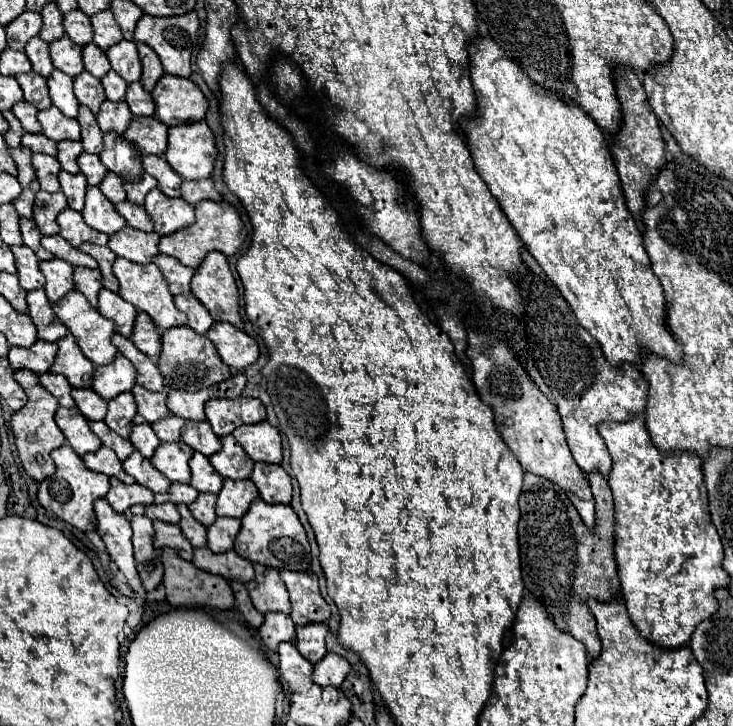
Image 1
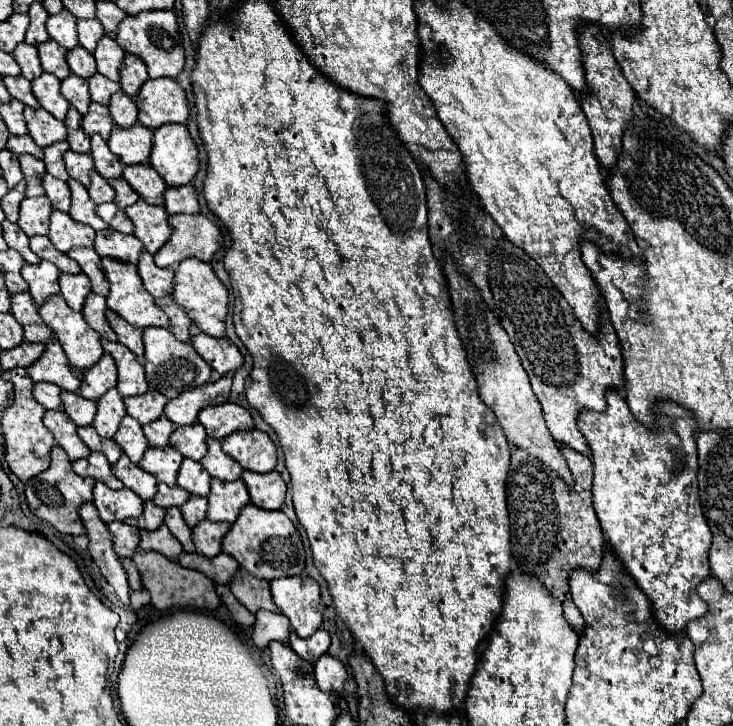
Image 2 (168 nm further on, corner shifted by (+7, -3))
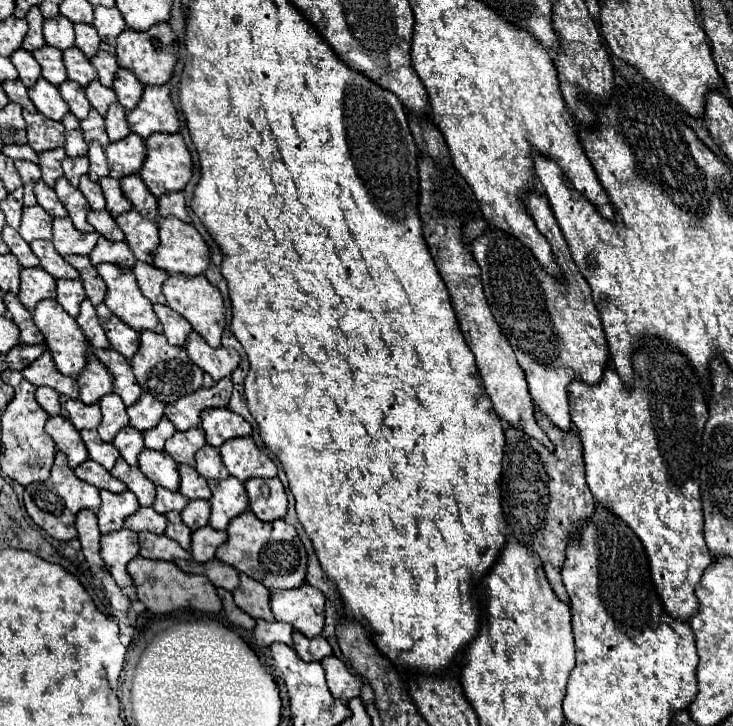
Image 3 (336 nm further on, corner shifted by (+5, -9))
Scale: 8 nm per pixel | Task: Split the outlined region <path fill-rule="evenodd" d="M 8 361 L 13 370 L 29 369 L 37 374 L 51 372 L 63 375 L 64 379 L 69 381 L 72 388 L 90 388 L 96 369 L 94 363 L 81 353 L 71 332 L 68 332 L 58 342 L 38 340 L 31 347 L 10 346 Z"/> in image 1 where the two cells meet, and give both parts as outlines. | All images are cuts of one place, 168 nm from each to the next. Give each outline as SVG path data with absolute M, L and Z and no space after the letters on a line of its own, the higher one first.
M68 332L57 345L57 356L49 372L63 375L72 388L90 388L96 366L81 353L73 334Z
M35 341L31 347L10 346L8 361L13 370L29 369L35 373L49 372L57 356L57 342Z

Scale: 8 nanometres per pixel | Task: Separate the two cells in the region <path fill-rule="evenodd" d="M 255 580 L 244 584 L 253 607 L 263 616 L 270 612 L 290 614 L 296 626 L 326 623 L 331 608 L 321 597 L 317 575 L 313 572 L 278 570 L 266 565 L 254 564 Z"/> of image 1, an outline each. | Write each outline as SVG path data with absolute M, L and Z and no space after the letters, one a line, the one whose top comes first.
M254 564L255 580L244 584L253 607L263 616L270 612L290 614L292 610L288 591L279 570L266 565Z
M279 570L291 600L291 617L296 626L326 623L331 608L321 597L317 575L313 572Z

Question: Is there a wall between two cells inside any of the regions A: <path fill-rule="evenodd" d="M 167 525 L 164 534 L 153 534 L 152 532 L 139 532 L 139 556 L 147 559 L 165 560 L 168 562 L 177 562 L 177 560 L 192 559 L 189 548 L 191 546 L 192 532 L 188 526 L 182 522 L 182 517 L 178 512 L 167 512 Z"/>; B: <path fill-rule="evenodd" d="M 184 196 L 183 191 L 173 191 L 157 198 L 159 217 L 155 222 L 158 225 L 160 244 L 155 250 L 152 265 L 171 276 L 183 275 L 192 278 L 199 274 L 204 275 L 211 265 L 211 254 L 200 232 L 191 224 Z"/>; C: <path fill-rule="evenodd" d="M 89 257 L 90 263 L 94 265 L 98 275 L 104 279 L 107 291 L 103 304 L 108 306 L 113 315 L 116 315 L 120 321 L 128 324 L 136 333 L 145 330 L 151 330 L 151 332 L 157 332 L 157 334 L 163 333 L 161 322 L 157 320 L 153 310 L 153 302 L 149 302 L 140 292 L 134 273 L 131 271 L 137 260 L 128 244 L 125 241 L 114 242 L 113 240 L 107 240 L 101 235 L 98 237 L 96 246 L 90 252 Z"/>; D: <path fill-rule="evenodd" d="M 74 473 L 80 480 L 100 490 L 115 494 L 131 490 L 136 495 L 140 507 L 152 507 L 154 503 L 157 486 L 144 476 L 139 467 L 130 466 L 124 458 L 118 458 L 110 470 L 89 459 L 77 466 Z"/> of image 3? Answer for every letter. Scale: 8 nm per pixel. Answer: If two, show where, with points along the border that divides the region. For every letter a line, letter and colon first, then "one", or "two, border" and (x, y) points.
A: two, border (164, 535), (167, 535), (188, 550)
B: two, border (159, 217), (172, 215), (181, 221), (190, 223)
C: two, border (95, 267), (99, 263), (109, 262), (119, 267), (130, 269)
D: two, border (109, 470), (118, 478), (127, 489)

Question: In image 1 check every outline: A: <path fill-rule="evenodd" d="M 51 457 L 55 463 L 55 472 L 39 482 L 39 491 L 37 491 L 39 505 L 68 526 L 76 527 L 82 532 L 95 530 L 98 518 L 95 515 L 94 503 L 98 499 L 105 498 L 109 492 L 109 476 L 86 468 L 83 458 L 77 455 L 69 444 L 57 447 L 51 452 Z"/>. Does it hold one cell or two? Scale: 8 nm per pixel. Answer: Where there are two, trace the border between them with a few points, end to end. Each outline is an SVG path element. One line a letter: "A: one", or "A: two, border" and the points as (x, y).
A: one

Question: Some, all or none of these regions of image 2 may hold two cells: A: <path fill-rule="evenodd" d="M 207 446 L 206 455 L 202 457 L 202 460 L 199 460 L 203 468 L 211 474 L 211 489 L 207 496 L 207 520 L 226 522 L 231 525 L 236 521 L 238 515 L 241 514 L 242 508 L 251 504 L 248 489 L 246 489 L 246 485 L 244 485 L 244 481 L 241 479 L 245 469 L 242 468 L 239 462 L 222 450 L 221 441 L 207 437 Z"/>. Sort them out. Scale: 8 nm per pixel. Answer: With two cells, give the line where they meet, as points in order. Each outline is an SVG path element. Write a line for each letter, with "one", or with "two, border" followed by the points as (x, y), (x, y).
A: two, border (211, 477), (225, 480), (240, 479)

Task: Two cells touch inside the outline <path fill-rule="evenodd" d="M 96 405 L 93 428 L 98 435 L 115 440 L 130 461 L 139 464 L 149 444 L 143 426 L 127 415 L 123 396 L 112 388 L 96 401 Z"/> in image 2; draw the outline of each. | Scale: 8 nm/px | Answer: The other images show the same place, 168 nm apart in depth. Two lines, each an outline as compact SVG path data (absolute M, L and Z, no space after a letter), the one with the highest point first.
M112 388L96 401L97 413L94 418L93 428L102 438L113 439L118 431L120 421L127 416L127 409L123 396L116 388Z
M128 415L120 421L113 440L120 445L123 453L127 454L127 457L134 464L139 464L144 457L144 452L149 448L148 440L144 436L143 426Z

